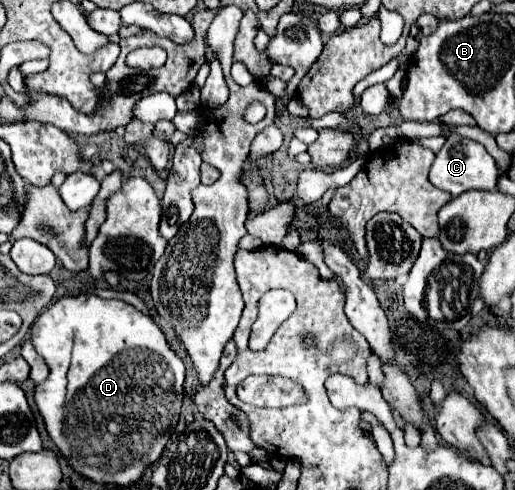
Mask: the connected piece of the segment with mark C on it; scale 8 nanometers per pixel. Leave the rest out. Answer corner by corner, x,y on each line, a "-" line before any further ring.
449,135
443,149
437,153
431,171
429,171
429,181
453,197
471,191
471,189
481,189
481,191
493,191
497,187
497,167
493,157
487,153
487,149
461,135

